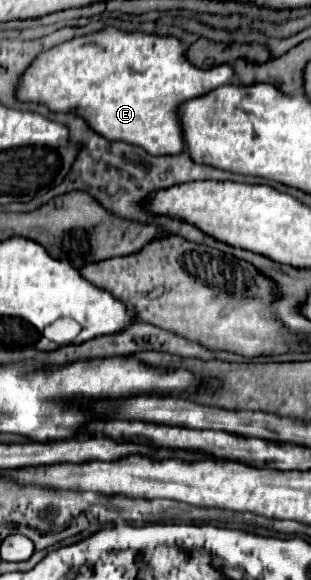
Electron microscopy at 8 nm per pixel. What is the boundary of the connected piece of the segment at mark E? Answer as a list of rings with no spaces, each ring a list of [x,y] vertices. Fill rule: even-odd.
[[[117,28],[93,32],[83,38],[63,42],[49,52],[41,52],[37,60],[25,70],[21,88],[17,88],[17,100],[45,104],[51,112],[73,112],[87,120],[93,132],[103,134],[107,140],[121,140],[145,148],[153,156],[179,154],[183,150],[183,134],[177,120],[177,106],[209,90],[229,84],[233,80],[231,66],[219,66],[199,70],[185,58],[185,46],[175,38],[163,38],[155,34],[127,34]]]

